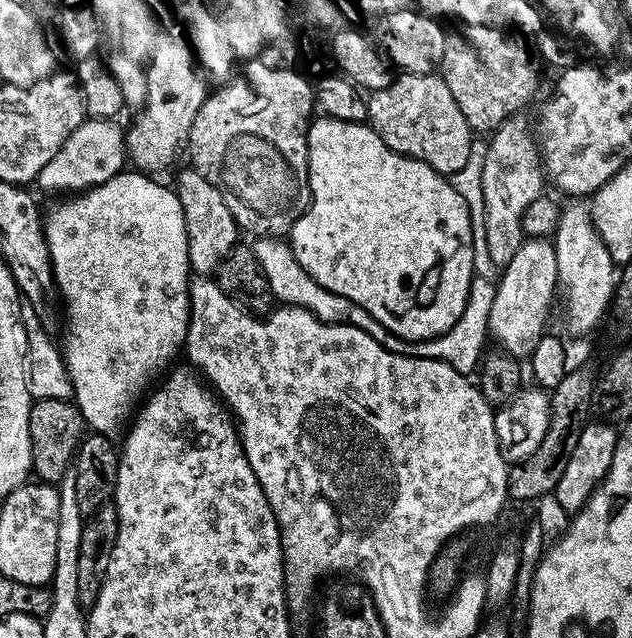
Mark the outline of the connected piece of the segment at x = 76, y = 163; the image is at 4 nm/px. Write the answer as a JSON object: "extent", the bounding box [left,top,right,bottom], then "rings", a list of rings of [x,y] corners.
{"extent":[38,118,129,192],"rings":[[[87,118],[79,125],[77,129],[69,136],[63,147],[45,164],[45,168],[39,174],[38,185],[43,185],[47,190],[71,190],[67,192],[82,192],[91,189],[92,186],[105,184],[113,175],[120,173],[124,169],[123,161],[126,163],[129,158],[127,149],[127,136],[124,127],[119,127],[120,123],[115,120],[106,120],[103,118]]]}

